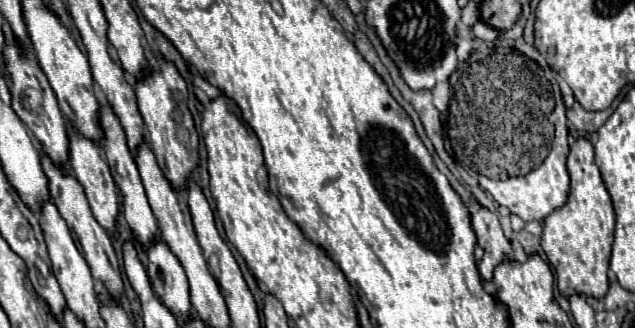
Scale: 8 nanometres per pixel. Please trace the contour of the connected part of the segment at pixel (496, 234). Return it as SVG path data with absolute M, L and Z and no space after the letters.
M483 206L477 208L475 212L471 212L471 226L477 234L479 246L485 250L485 256L479 264L479 272L481 272L481 278L485 282L489 282L489 278L493 278L493 266L497 266L497 262L501 262L501 258L505 258L505 254L509 254L509 258L513 258L511 242L505 238L497 214L489 212Z

